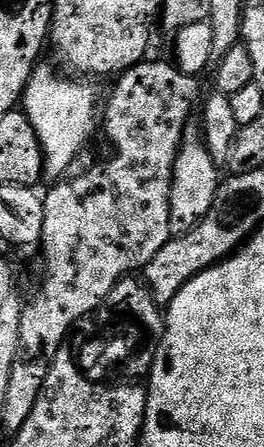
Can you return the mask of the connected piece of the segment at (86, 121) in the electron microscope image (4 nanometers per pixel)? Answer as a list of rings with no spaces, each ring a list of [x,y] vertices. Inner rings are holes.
[[[46,64],[38,65],[33,72],[33,79],[27,84],[23,99],[23,112],[31,120],[35,128],[35,136],[39,136],[41,150],[45,154],[45,174],[53,177],[53,180],[68,175],[73,166],[73,161],[85,150],[85,145],[93,138],[93,133],[99,130],[99,98],[97,102],[97,90],[92,86],[92,81],[77,80],[72,82],[69,78],[60,78],[51,67]]]

